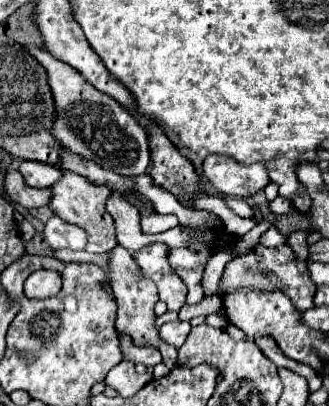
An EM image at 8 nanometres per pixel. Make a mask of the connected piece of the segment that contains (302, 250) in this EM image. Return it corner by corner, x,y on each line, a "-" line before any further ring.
302,229
302,231
296,231
288,237
288,245
296,251
296,257
300,259
308,259
308,235
312,233
312,229

